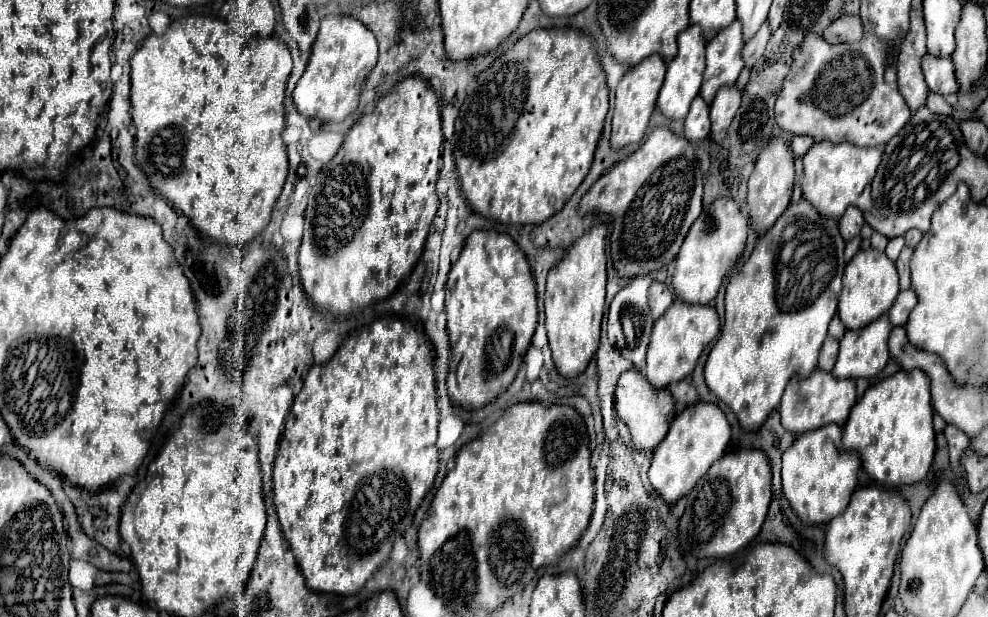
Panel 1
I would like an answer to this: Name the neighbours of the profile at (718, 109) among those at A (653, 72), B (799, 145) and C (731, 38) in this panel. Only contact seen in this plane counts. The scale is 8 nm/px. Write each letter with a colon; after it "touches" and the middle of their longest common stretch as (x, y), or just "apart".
A: apart
B: apart
C: touches (719, 89)

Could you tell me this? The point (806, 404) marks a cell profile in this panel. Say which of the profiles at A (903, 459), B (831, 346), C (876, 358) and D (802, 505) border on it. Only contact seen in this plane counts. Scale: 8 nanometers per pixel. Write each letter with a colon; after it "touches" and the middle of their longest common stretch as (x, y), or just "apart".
A: touches (850, 412)
B: touches (823, 369)
C: touches (840, 378)
D: touches (820, 427)

